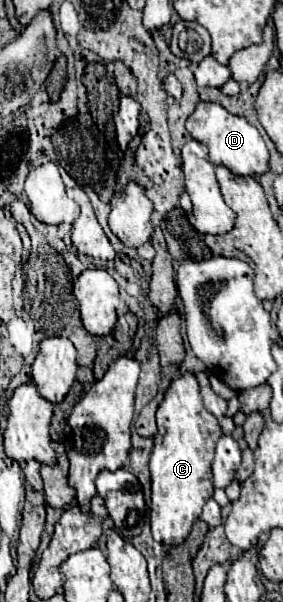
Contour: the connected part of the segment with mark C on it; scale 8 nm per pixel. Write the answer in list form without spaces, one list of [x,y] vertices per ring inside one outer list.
[[[182,374],[176,378],[164,394],[158,406],[156,422],[158,434],[154,436],[154,450],[150,456],[152,474],[152,502],[150,502],[150,524],[156,542],[178,546],[186,540],[194,520],[202,514],[202,506],[212,498],[212,456],[208,454],[208,442],[200,430],[202,414],[200,386],[194,374]]]

